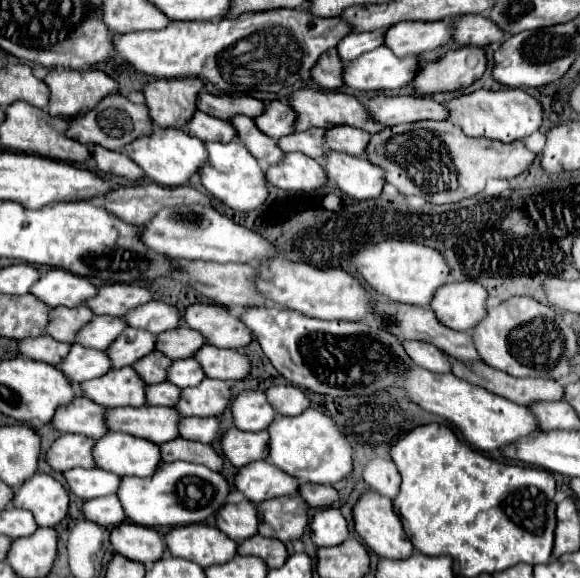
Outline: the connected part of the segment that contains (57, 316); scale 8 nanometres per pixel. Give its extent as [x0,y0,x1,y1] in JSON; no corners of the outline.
[46,304,92,342]

